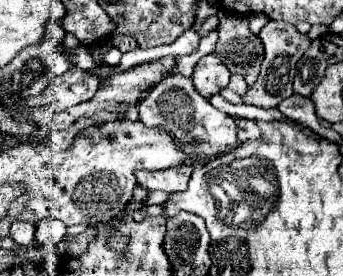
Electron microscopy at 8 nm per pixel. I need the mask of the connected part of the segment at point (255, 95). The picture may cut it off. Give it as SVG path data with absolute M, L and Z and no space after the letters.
M273 20L267 22L267 26L261 30L259 38L261 38L263 48L265 48L265 58L263 58L257 82L253 86L249 86L245 96L243 96L243 104L253 104L253 106L269 110L269 108L277 108L285 98L293 96L295 64L307 52L311 40L305 34L299 34L293 24L273 22Z

